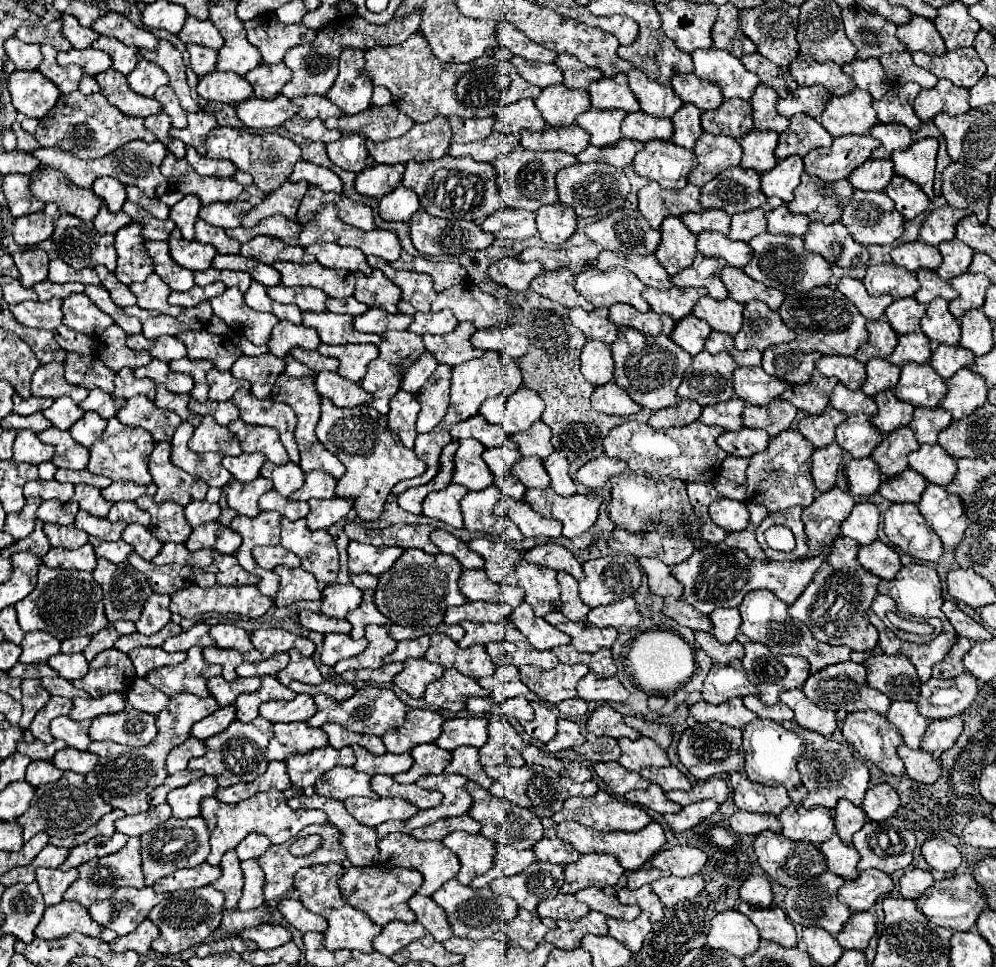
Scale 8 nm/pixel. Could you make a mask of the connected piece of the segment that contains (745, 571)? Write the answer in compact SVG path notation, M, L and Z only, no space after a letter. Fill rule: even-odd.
M720 543L720 545L704 545L696 549L692 557L682 561L680 565L674 565L672 573L684 585L682 599L690 603L692 607L696 607L700 613L710 615L714 609L720 609L720 607L738 607L744 595L754 589L772 591L786 605L792 605L798 599L798 595L806 589L806 585L812 581L816 569L824 561L826 557L818 555L814 559L760 563L750 559L744 551Z

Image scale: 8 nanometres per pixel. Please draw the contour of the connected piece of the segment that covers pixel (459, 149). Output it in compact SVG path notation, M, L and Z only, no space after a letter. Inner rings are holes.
M492 133L490 137L474 143L452 143L448 155L452 157L472 157L474 161L484 161L484 163L494 163L498 155L508 155L514 151L518 145L516 135L504 135L504 133Z

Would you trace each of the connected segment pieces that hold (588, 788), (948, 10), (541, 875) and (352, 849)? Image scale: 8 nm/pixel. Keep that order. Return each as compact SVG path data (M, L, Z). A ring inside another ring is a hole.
M496 765L496 767L484 767L486 775L494 781L490 787L490 793L508 799L510 803L518 803L520 807L526 807L534 811L538 817L552 817L556 811L562 809L562 803L570 797L592 797L598 793L598 785L594 781L576 783L564 775L554 773L552 769L540 767L540 765L524 765L524 767L508 767L508 765Z
M954 1L938 9L938 17L934 19L938 33L942 35L946 49L954 51L958 47L970 47L974 43L976 33L980 31L980 23L968 15L966 5Z
M536 861L518 875L496 879L494 883L490 883L490 887L502 895L512 897L518 903L518 907L536 915L538 903L542 899L556 897L560 893L562 883L564 869L560 865Z
M300 795L288 799L288 805L294 809L324 809L328 823L342 831L342 847L348 855L348 861L354 865L378 865L378 839L374 827L358 823L344 807L342 801L334 801L322 795Z

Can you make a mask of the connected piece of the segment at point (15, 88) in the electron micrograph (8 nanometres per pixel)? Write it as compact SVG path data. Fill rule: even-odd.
M38 69L14 71L8 77L8 91L16 111L34 119L42 119L60 97L58 87L50 79L42 77Z

